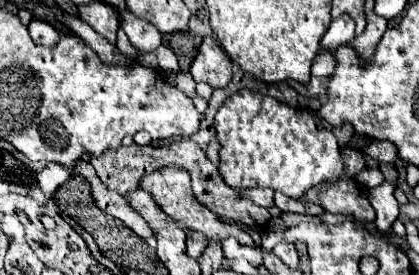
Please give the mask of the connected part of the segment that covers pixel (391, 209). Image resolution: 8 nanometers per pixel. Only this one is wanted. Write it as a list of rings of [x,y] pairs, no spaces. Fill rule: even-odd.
[[[383,182],[381,186],[371,189],[367,194],[371,206],[377,212],[377,218],[374,221],[375,226],[381,232],[389,232],[391,224],[399,216],[399,204],[397,204],[397,200],[393,196],[393,190],[395,190],[393,182]]]

